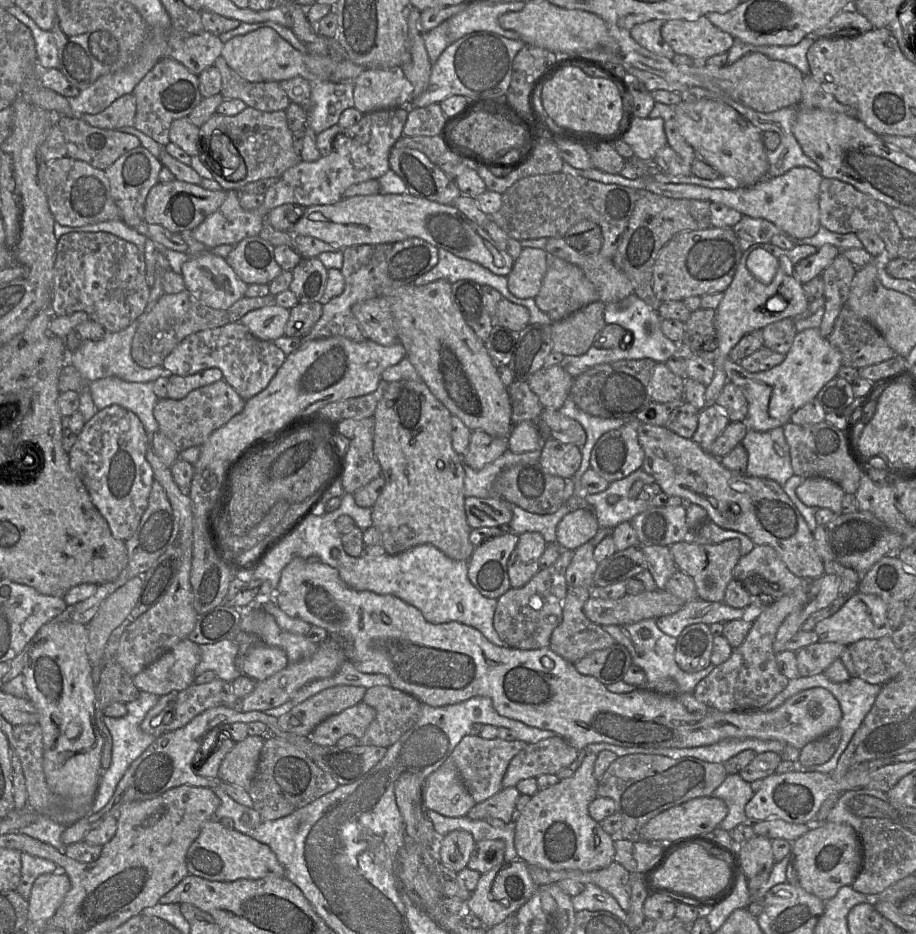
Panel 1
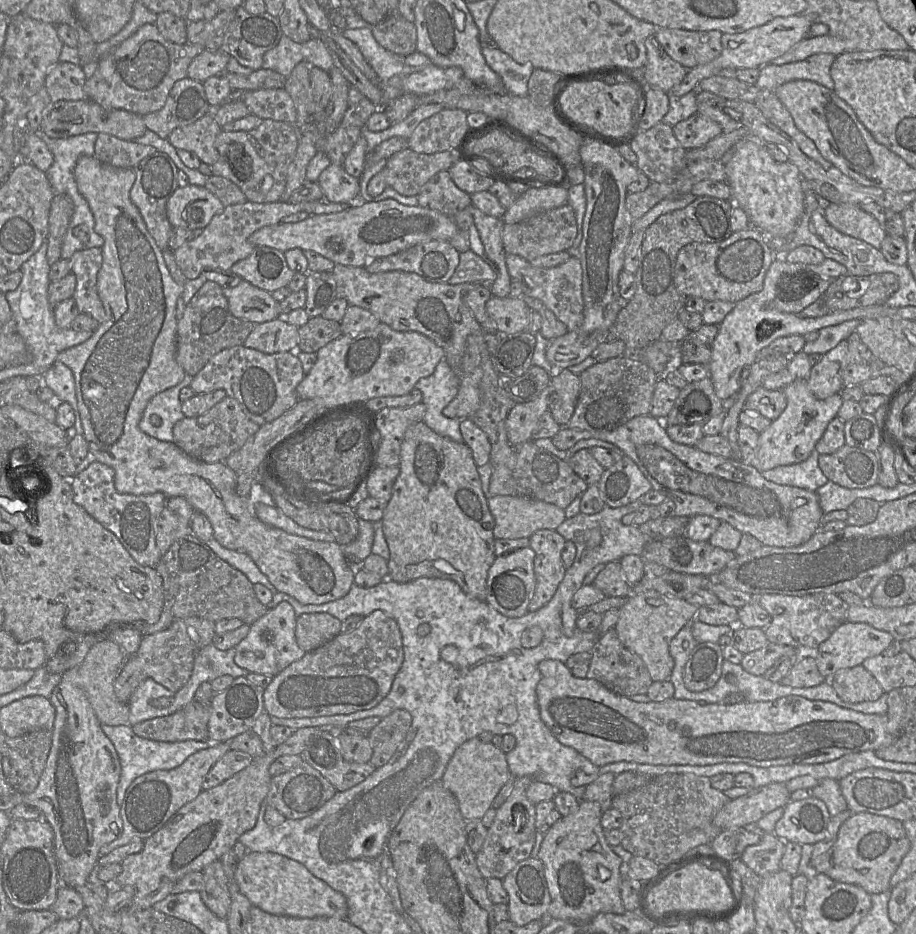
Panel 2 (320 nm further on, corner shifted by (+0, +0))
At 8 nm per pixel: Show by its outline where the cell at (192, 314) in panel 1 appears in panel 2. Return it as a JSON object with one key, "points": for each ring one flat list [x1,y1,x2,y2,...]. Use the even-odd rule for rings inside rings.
{"points":[[207,280,186,304,183,316,177,321,175,359,185,373,195,376,221,350,243,345,254,326,253,322,235,317,223,288]]}

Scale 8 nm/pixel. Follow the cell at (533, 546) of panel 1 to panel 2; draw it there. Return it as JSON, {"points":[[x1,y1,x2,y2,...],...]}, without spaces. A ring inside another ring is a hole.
{"points":[[538,530,529,537,529,547,535,552,535,589,528,605,529,612,545,606,562,582,566,572,561,558,565,542,556,530]]}

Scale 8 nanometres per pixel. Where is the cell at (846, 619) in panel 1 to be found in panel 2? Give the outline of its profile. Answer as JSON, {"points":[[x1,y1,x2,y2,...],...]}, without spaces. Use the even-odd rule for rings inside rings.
{"points":[[845,621,818,646,813,656,820,673,826,678,825,681,830,681,838,670,862,664,865,659,883,652,893,641,889,632,878,630,867,623]]}

